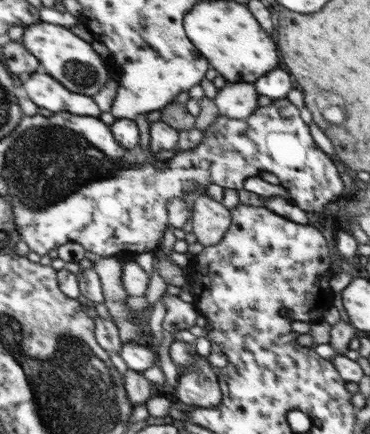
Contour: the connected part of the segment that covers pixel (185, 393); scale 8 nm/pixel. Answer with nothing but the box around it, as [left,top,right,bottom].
[173,353,221,408]

